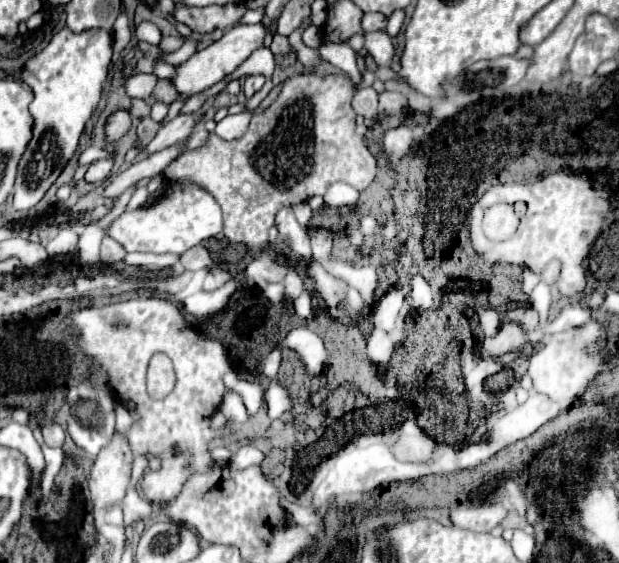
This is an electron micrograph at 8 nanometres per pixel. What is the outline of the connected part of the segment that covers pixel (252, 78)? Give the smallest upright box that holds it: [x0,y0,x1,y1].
[243,75,265,99]

